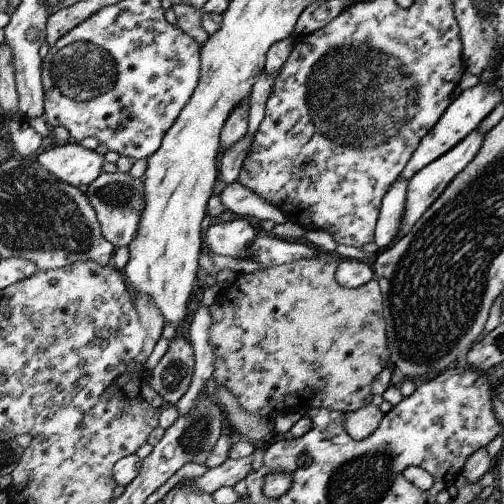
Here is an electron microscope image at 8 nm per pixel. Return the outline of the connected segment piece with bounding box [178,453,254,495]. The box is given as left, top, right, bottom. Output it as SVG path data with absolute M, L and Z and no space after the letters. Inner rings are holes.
M254 453L242 458L227 458L220 466L209 468L199 478L180 482L178 485L196 485L201 491L212 493L221 486L234 486L252 471Z

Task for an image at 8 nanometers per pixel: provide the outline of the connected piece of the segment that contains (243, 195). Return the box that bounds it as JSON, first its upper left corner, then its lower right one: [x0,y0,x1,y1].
[217,181,287,224]

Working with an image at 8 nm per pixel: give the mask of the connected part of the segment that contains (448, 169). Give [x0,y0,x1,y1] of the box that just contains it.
[398,129,484,238]

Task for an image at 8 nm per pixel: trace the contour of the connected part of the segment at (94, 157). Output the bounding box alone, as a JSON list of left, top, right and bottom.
[37,141,105,187]

